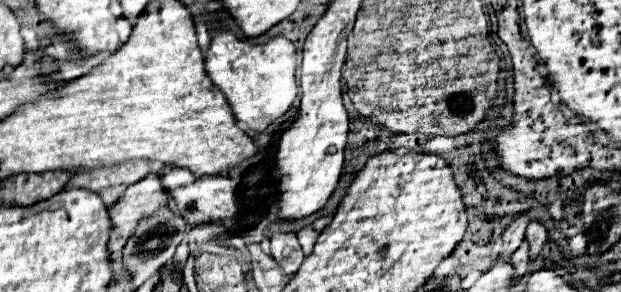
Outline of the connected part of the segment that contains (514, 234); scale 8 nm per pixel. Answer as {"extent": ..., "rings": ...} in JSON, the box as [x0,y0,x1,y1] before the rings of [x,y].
{"extent":[499,212,529,256],"rings":[[[519,212],[517,216],[515,216],[515,220],[507,226],[507,230],[503,232],[503,240],[505,240],[505,246],[503,246],[503,250],[501,250],[501,254],[499,256],[509,256],[509,254],[513,254],[517,248],[519,248],[519,244],[523,242],[523,238],[525,238],[525,228],[527,228],[527,224],[529,224],[529,216],[527,216],[527,212]]]}

